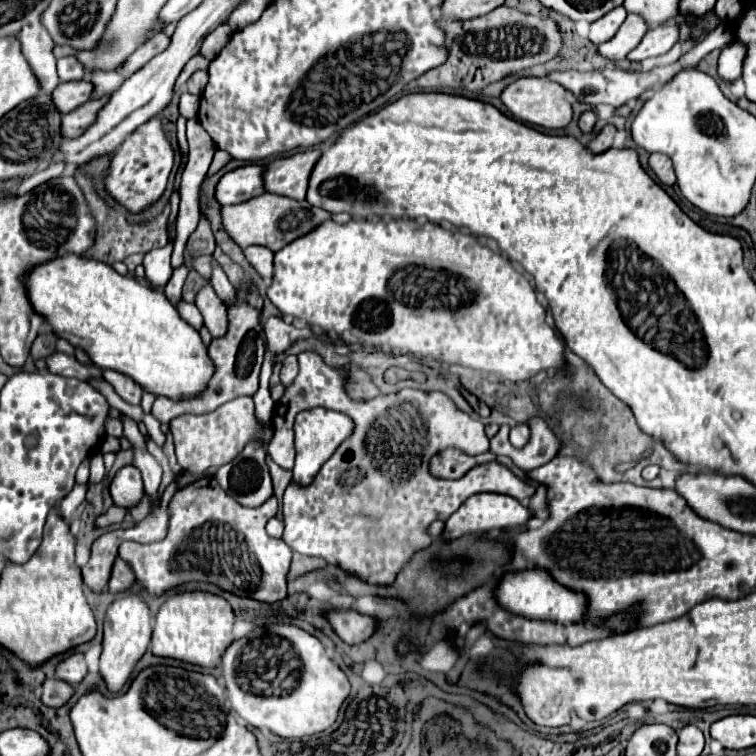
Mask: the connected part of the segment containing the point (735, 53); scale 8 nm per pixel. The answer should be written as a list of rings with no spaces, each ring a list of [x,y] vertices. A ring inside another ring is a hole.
[[[727,46],[721,50],[721,56],[719,56],[719,76],[725,80],[725,82],[733,82],[741,76],[741,66],[743,66],[743,46]]]

